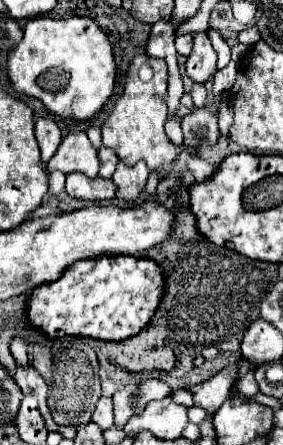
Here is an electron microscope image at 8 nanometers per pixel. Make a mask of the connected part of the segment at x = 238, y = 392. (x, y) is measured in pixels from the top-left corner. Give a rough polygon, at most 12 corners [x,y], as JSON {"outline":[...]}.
{"outline":[[253,372],[241,376],[231,396],[255,396],[259,392]]}

